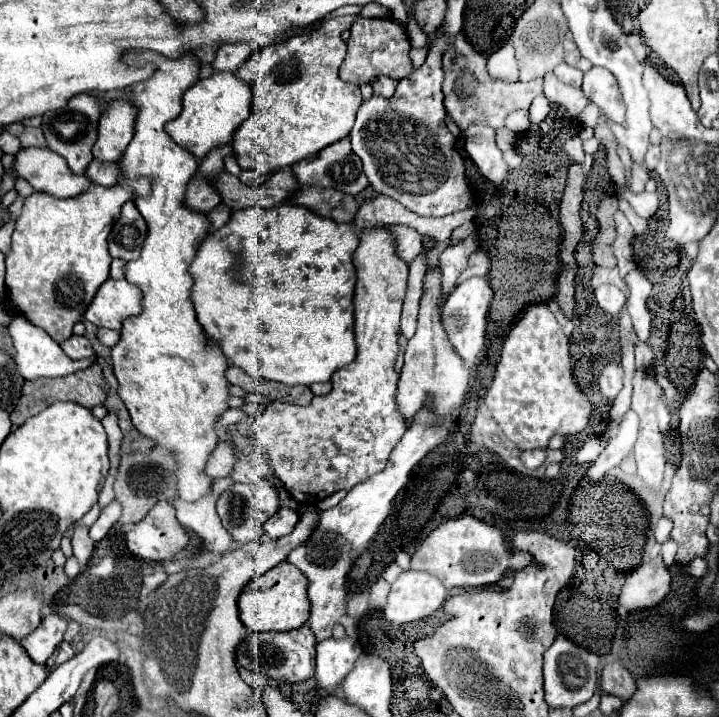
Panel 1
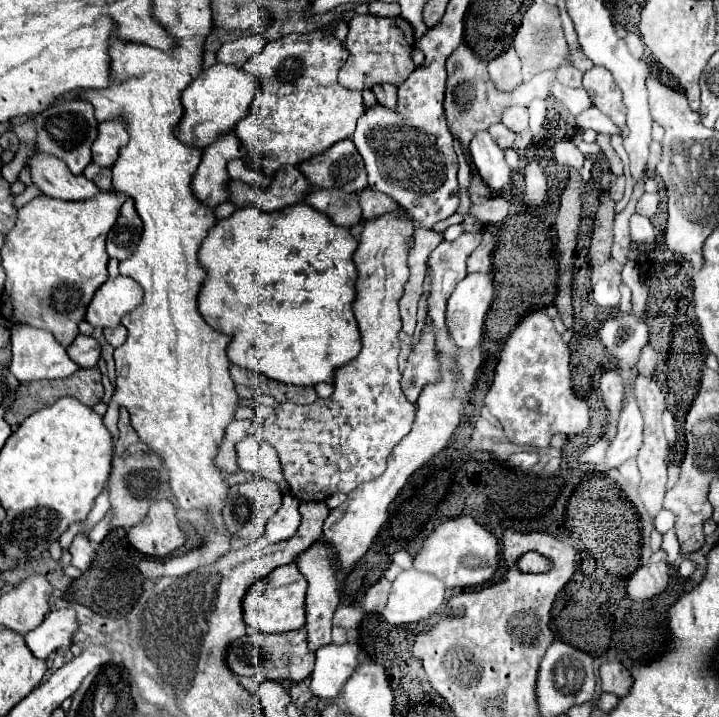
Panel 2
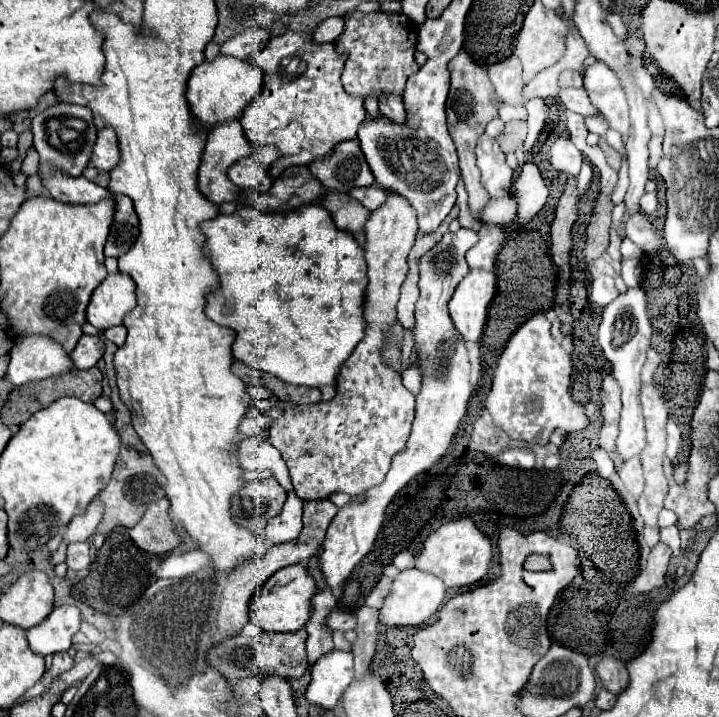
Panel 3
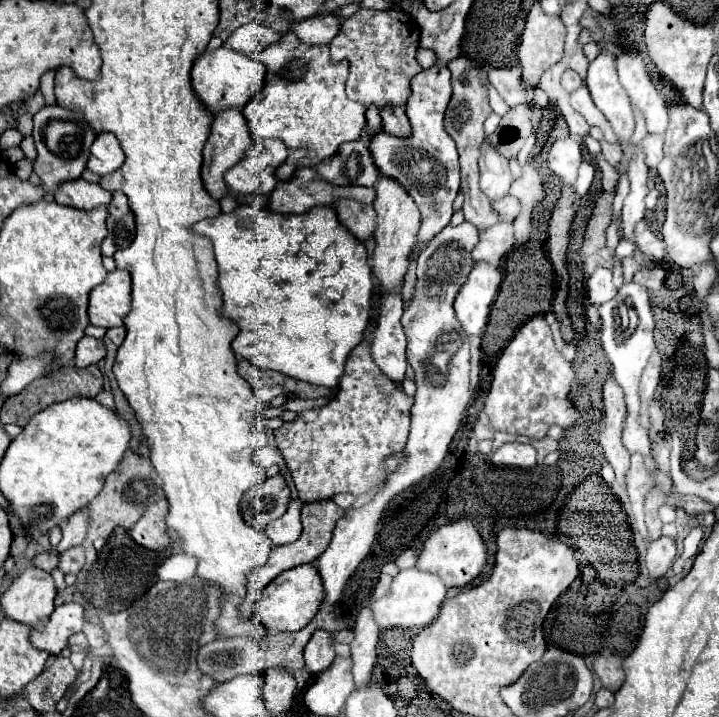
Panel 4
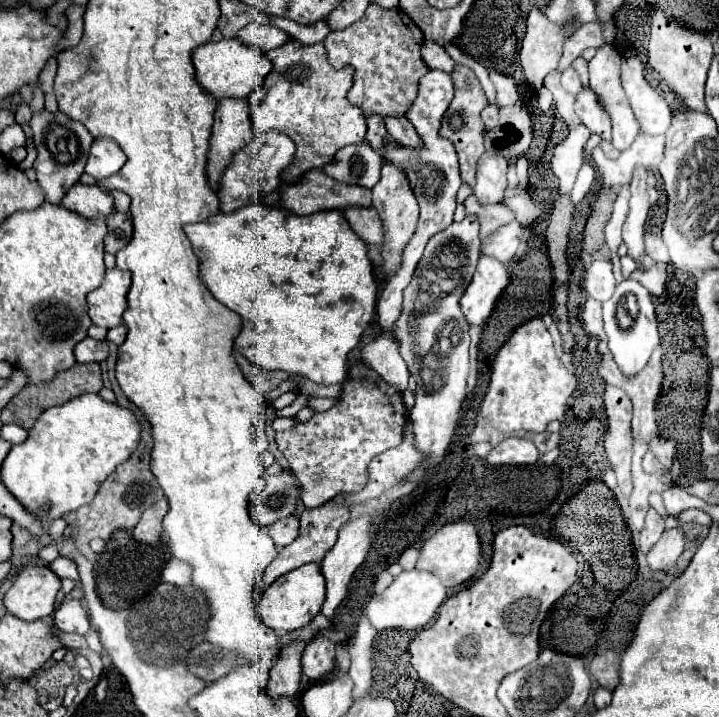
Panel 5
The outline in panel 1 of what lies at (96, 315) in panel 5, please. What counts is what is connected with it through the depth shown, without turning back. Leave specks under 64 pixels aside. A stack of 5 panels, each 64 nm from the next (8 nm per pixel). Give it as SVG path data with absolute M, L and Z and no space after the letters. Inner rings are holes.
M108 278L96 292L84 318L96 326L120 330L122 320L142 312L142 292L128 280Z

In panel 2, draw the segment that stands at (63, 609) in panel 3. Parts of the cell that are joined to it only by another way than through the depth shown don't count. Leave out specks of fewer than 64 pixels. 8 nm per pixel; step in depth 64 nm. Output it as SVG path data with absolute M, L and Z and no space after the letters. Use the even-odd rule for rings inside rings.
M62 608L50 612L44 622L24 636L30 652L46 660L54 650L72 644L72 632L76 628L76 612L72 608Z

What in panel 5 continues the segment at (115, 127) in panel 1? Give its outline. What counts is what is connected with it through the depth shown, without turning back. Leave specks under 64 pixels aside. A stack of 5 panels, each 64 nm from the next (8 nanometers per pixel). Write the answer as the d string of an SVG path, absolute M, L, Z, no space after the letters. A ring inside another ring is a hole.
M98 138L90 148L90 158L86 164L86 172L96 180L108 178L116 174L126 162L126 154L112 138Z

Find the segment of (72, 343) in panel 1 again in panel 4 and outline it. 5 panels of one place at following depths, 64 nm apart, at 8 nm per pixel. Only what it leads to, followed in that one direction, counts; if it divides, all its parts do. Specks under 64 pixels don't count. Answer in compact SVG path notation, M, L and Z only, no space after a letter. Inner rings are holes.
M84 336L78 346L76 346L76 356L74 356L74 364L78 368L86 368L90 364L96 364L98 360L102 360L106 356L106 346L102 340L92 338L92 336Z

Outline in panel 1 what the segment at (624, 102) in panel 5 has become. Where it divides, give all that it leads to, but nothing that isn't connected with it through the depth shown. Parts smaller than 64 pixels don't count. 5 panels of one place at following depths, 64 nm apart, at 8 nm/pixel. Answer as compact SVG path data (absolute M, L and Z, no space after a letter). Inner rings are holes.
M592 66L584 74L582 92L590 102L594 102L612 122L624 124L624 112L626 106L622 102L622 94L618 88L616 78L606 68Z

